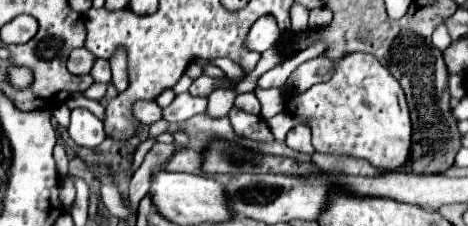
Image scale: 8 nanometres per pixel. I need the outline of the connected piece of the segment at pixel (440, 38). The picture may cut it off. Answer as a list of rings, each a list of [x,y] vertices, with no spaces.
[[[441,23],[441,25],[433,31],[433,43],[437,43],[441,51],[445,51],[445,45],[451,43],[451,37],[449,37],[449,31],[447,31],[445,23]]]

